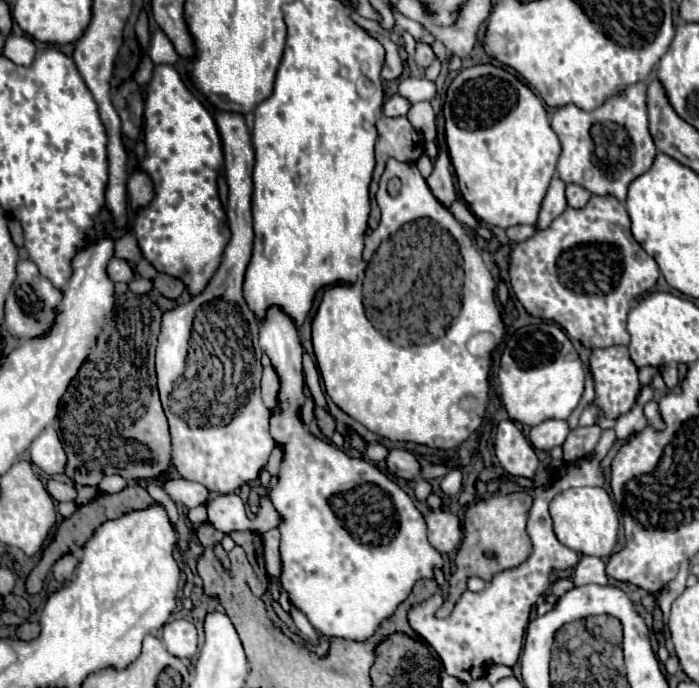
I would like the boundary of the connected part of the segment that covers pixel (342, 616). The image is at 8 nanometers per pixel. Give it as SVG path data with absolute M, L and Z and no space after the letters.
M271 307L265 315L265 321L261 323L259 327L259 345L263 349L263 353L269 355L271 359L271 365L279 377L279 391L277 391L277 411L271 411L271 419L269 419L269 429L271 429L271 435L275 439L275 445L283 449L283 459L281 459L281 467L279 467L279 477L277 477L277 485L275 489L271 491L271 501L275 505L275 511L279 513L279 531L281 531L281 543L279 543L279 553L281 553L281 575L279 575L279 581L281 581L281 587L283 591L289 595L289 603L293 607L297 607L307 619L309 623L319 631L323 633L325 637L339 637L339 639L345 639L345 641L367 641L369 637L373 637L373 633L377 631L377 627L381 625L383 619L391 617L395 613L395 609L409 597L413 585L417 583L417 579L433 579L433 569L441 569L443 567L443 557L441 553L437 553L429 541L427 541L427 525L425 525L425 517L423 513L415 507L413 499L395 483L391 481L383 471L379 471L375 465L367 463L365 459L353 459L349 457L347 453L343 453L341 449L337 449L333 443L325 441L325 439L319 439L315 435L309 433L307 425L303 423L299 411L305 403L305 377L303 377L303 367L301 367L301 353L303 353L303 347L299 343L299 331L295 327L295 323L279 309L279 307Z

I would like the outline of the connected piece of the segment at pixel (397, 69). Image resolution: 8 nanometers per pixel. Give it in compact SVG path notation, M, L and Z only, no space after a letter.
M367 31L367 33L375 39L379 39L381 45L385 47L385 63L383 63L383 69L381 69L381 77L383 79L397 79L403 71L403 61L399 57L399 47L387 35L373 33L373 31Z

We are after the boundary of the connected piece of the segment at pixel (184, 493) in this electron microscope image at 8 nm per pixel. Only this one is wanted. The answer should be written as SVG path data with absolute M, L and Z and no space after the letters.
M167 479L165 491L173 501L183 503L185 507L199 507L209 503L209 491L201 483L191 483L185 479Z

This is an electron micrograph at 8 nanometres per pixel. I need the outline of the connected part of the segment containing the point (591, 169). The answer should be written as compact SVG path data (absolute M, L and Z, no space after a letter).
M635 83L627 87L627 91L621 97L613 97L605 101L605 105L601 105L599 109L591 113L575 105L557 109L555 115L551 117L551 129L559 135L559 141L563 147L559 155L559 163L557 163L557 177L591 177L593 195L611 195L617 201L625 203L629 181L635 181L641 173L645 173L645 169L653 165L653 159L657 155L657 147L647 129L647 103L645 101L647 101L647 85Z

